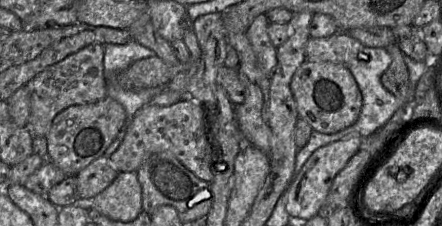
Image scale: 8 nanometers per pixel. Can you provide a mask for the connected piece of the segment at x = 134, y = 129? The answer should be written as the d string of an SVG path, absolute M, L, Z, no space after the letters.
M190 97L171 106L146 104L131 119L118 149L109 157L118 172L137 172L140 166L155 153L173 155L197 178L212 182L214 178L214 152L207 130L204 107Z

